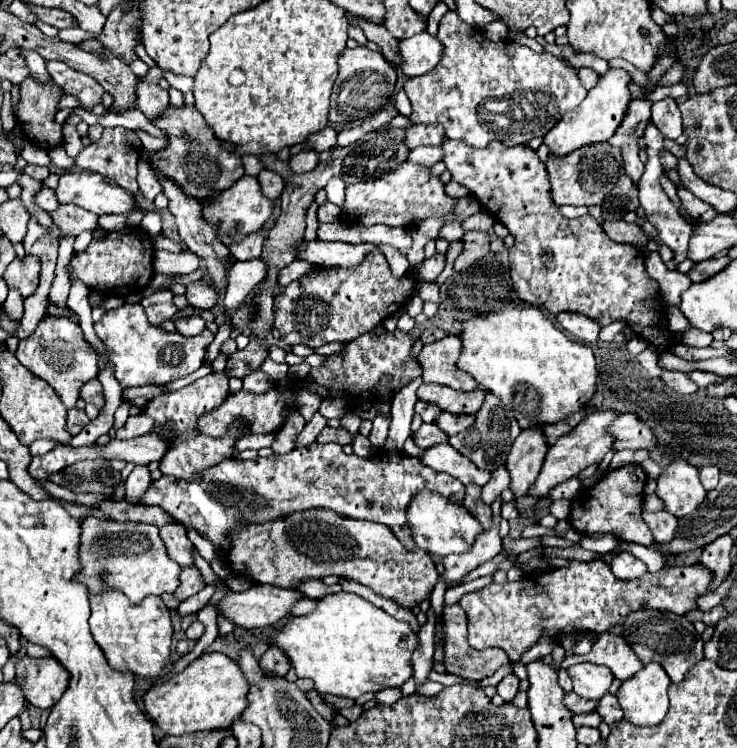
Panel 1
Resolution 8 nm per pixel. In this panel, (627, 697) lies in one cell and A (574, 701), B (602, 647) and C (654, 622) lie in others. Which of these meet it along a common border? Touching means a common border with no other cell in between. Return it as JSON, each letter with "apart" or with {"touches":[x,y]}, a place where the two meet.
{"A":"apart","B":{"touches":[634,674]},"C":{"touches":[663,668]}}

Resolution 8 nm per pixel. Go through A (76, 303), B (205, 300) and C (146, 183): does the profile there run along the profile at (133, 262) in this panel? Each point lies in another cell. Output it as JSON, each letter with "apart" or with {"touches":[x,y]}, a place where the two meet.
{"A":{"touches":[81,282]},"B":"apart","C":"apart"}

